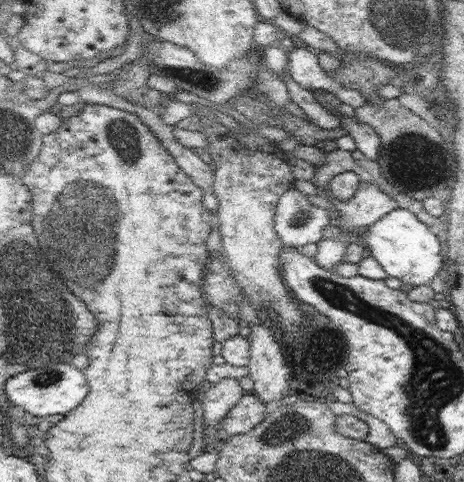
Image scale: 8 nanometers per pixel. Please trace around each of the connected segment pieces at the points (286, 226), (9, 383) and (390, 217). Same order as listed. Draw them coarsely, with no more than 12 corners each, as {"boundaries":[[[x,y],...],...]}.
{"boundaries":[[[295,187],[280,195],[275,230],[298,248],[322,240],[328,210]],[[52,362],[6,381],[14,406],[66,414],[89,393],[84,371]],[[396,208],[359,238],[387,272],[426,286],[443,264],[438,235]]]}

